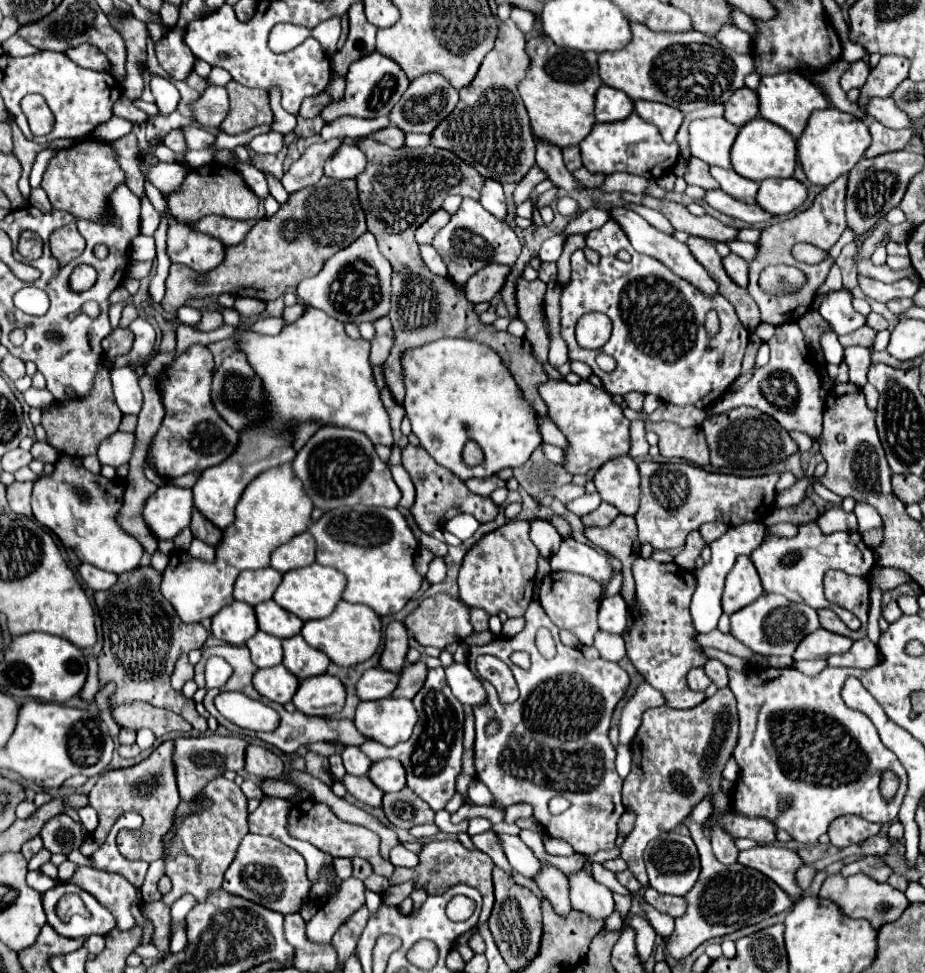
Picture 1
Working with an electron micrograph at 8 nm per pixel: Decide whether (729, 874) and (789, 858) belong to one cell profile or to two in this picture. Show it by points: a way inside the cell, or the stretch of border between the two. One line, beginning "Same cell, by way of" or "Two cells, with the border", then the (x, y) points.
Two cells, with the border (737, 862), (740, 865), (744, 865), (744, 867), (756, 869), (756, 871), (763, 873), (766, 877), (768, 877), (769, 880), (772, 880), (773, 883)

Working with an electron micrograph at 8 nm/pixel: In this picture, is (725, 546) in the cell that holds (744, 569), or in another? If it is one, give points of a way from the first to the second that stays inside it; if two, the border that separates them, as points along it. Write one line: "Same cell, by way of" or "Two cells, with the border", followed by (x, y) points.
Two cells, with the border (723, 613), (722, 597), (725, 589), (725, 580), (727, 579), (728, 573), (732, 570), (732, 567), (735, 565), (736, 559), (739, 556), (750, 556)

